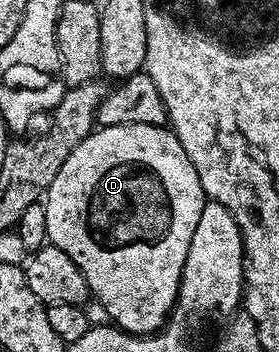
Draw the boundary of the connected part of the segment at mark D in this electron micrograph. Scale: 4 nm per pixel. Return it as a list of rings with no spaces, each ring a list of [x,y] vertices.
[[[146,124],[98,127],[87,138],[83,138],[83,142],[75,146],[75,150],[71,150],[67,162],[63,162],[59,174],[55,174],[49,191],[43,197],[43,203],[47,210],[48,243],[63,250],[63,254],[67,254],[67,258],[71,258],[75,266],[79,266],[83,278],[87,278],[92,299],[94,301],[97,299],[105,307],[106,314],[113,319],[110,321],[133,336],[147,336],[161,331],[174,311],[183,266],[187,262],[187,250],[191,246],[191,234],[195,234],[195,226],[199,226],[199,214],[206,209],[207,205],[207,197],[199,182],[199,174],[195,174],[195,166],[191,166],[191,158],[187,158],[187,150],[183,150],[175,133],[168,127],[156,128]]]

